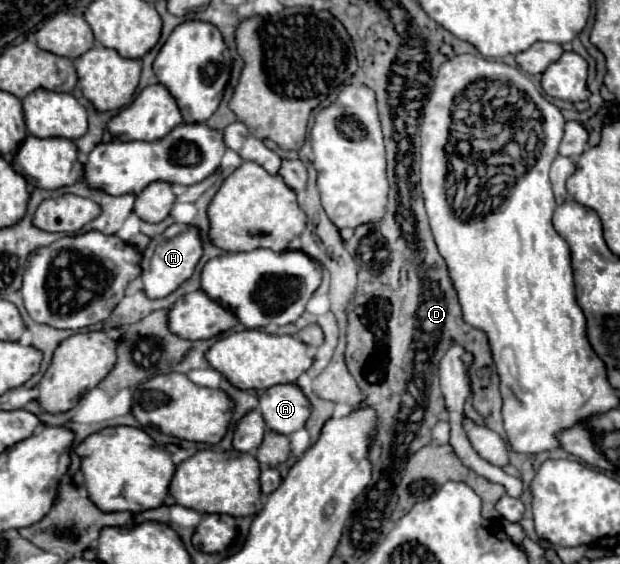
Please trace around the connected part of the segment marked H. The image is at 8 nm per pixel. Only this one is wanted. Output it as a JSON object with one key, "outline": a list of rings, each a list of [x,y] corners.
{"outline":[[[172,224],[168,226],[152,246],[142,252],[140,260],[140,280],[144,284],[144,294],[148,298],[164,298],[174,292],[184,280],[188,280],[202,256],[202,242],[198,238],[198,230],[188,224]]]}

